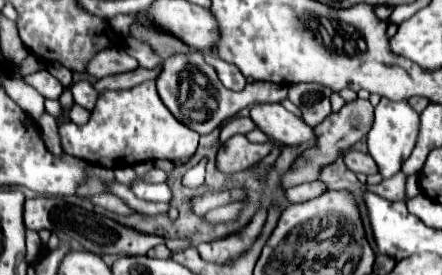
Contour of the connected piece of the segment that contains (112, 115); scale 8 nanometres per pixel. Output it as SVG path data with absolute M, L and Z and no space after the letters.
M156 81L140 83L126 91L104 91L86 125L60 125L62 151L100 167L118 169L150 159L168 159L172 163L186 161L198 147L198 133L182 125L162 103Z

